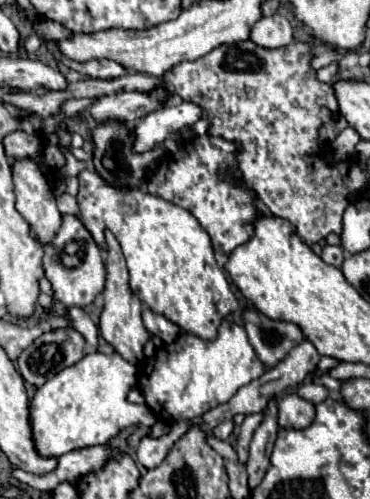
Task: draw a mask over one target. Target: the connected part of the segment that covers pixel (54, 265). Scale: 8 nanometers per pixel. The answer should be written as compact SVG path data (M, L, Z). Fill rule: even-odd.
M66 215L54 239L44 245L44 275L52 283L52 307L46 309L50 315L64 317L68 315L70 307L86 307L96 299L98 293L102 293L106 279L102 255L104 251L94 243L80 219Z

